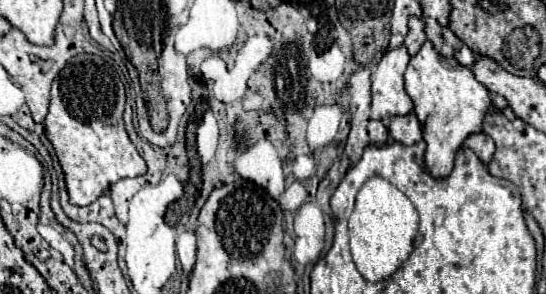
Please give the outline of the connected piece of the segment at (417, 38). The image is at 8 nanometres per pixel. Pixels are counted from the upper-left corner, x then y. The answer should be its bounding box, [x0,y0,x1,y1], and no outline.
[405,17,427,57]

